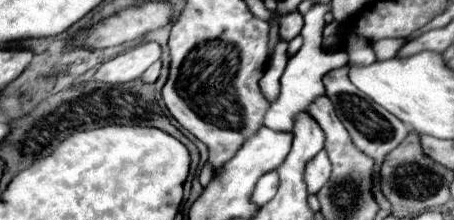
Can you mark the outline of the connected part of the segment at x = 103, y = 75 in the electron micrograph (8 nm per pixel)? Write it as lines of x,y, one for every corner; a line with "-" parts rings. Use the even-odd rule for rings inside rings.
145,42
139,44
119,56
115,56
113,60
105,62
97,72
95,72
95,80
101,82
109,82
109,84
121,84
121,82
131,82
139,76
143,76
143,72
161,56
161,46
157,42

